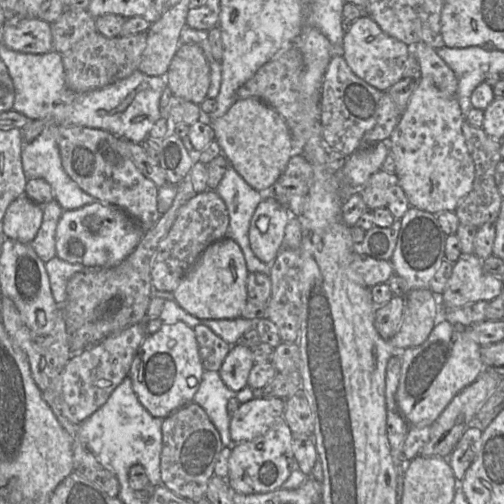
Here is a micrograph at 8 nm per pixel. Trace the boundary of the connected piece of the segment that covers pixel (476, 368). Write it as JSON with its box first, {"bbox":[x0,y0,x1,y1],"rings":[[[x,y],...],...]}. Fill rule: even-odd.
{"bbox":[396,318,485,427],"rings":[[[444,318],[434,326],[428,338],[419,346],[400,352],[401,372],[396,392],[398,407],[411,427],[430,426],[444,411],[452,399],[472,384],[485,371],[480,354],[481,346],[469,337],[469,327],[452,324]]]}

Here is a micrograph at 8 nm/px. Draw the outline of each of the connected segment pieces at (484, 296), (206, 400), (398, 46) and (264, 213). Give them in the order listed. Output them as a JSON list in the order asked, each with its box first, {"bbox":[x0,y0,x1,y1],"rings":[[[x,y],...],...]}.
[{"bbox":[439,253,502,309],"rings":[[[474,253],[462,255],[454,263],[452,276],[439,301],[445,309],[478,301],[489,302],[501,295],[502,286],[502,278],[486,274],[482,268],[482,260]]]},{"bbox":[193,370,237,446],"rings":[[[205,370],[193,402],[199,404],[207,413],[221,435],[223,446],[232,442],[230,436],[230,419],[227,405],[237,392],[228,388],[218,371]]]},{"bbox":[340,14,411,92],"rings":[[[367,14],[353,21],[340,47],[340,53],[353,73],[381,92],[386,92],[401,79],[410,52],[411,47],[385,33]]]},{"bbox":[249,196,292,263],"rings":[[[273,196],[264,197],[251,219],[249,241],[258,259],[273,263],[281,250],[285,229],[292,215]]]}]

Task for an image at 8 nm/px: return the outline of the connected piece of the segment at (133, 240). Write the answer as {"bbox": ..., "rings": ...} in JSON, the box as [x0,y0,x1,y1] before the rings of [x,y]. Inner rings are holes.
{"bbox":[56,201,144,267],"rings":[[[95,201],[78,209],[63,211],[56,228],[56,256],[86,267],[113,267],[134,251],[144,233],[141,226],[123,209]]]}

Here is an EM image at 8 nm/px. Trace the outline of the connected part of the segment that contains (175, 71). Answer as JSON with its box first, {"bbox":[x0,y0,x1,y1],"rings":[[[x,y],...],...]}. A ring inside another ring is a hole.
{"bbox":[165,44,210,105],"rings":[[[180,44],[165,75],[174,96],[200,105],[210,86],[210,65],[197,44]]]}

